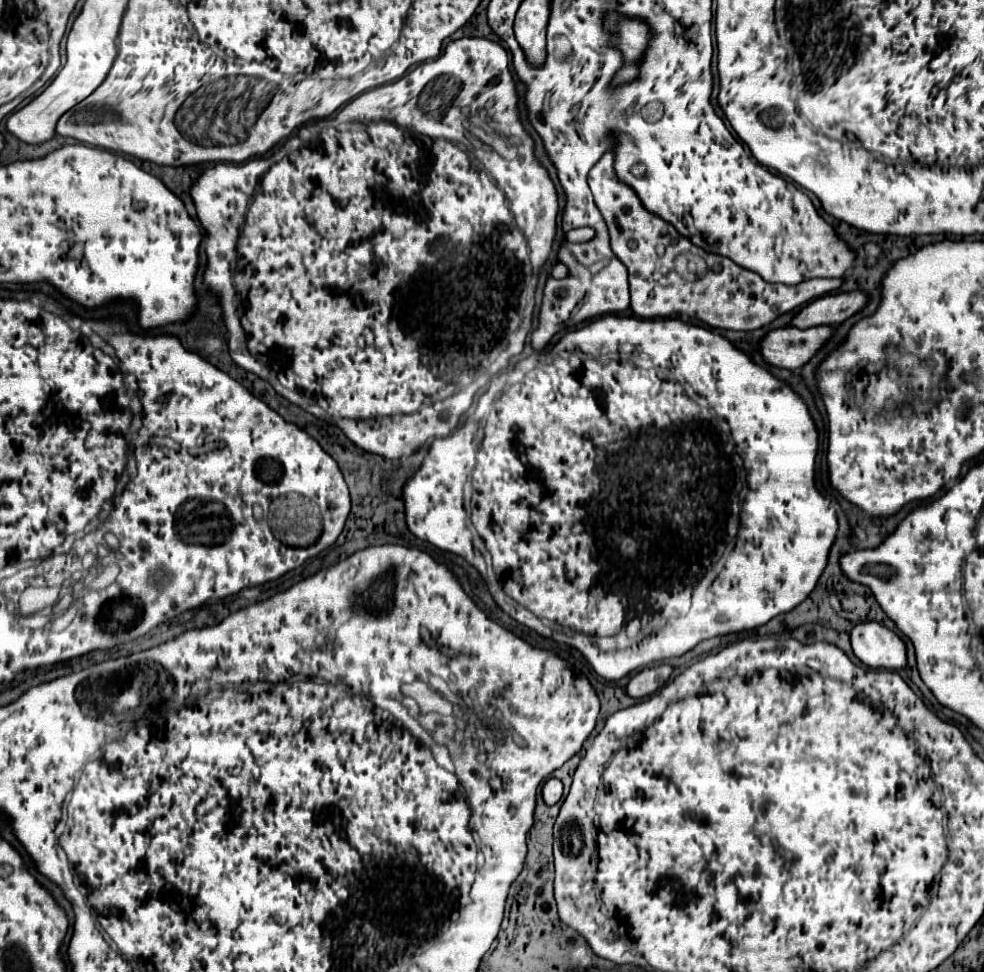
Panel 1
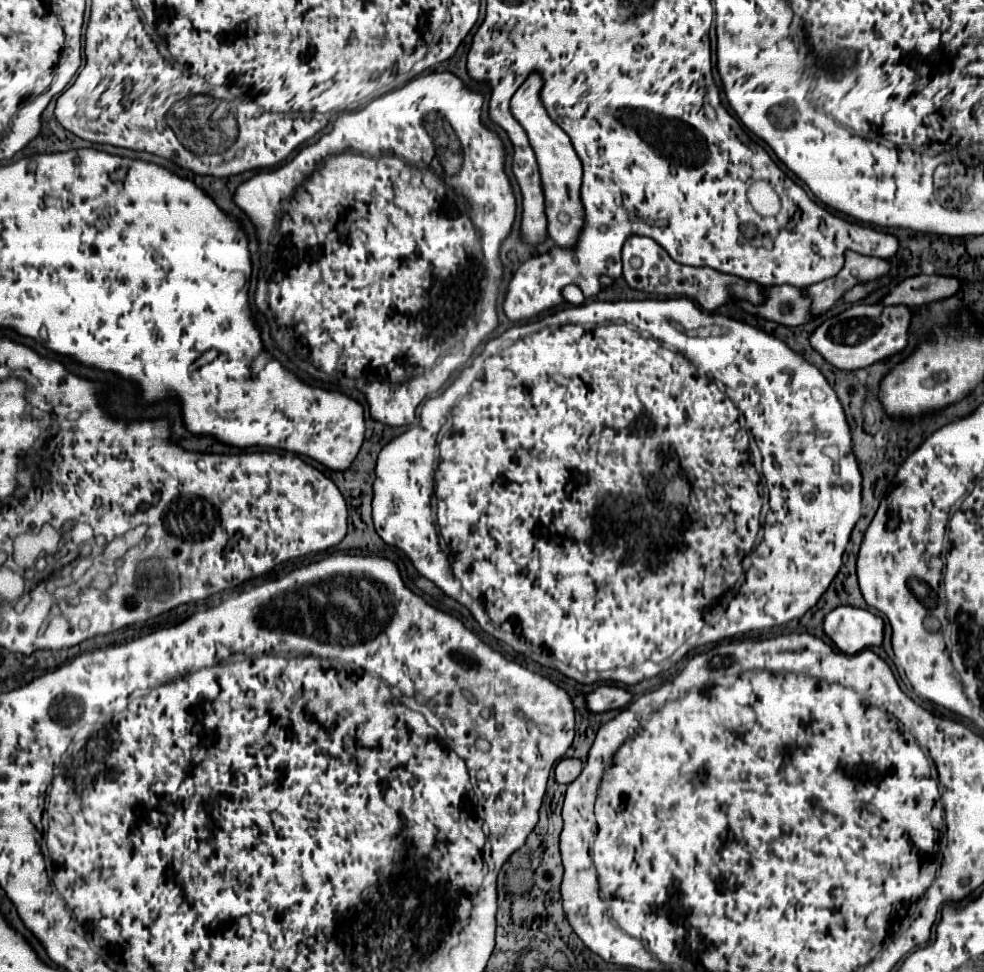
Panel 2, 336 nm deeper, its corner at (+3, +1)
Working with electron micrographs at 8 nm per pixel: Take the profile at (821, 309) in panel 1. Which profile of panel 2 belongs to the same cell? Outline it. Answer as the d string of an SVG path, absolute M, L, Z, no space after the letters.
M916 275L904 279L888 297L884 297L884 305L924 305L932 301L942 301L956 295L962 287L958 277L946 275Z

